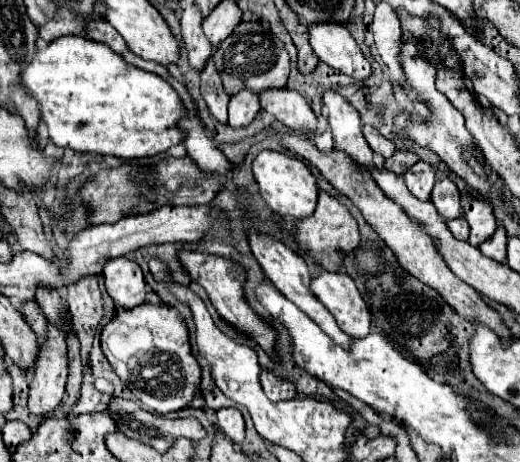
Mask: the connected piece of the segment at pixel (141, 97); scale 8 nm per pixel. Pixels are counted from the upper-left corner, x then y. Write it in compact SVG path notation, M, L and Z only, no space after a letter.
M59 37L45 49L37 49L33 61L23 65L19 83L25 93L39 103L49 139L59 147L69 147L79 153L115 155L121 159L151 159L181 143L177 121L185 111L175 89L159 75L127 65L107 45L89 41L87 37Z

